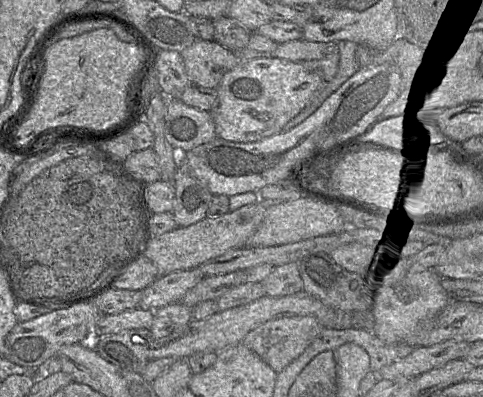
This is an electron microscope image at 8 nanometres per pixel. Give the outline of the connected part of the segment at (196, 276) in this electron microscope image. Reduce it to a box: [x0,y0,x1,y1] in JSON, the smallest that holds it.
[138,267,204,310]

